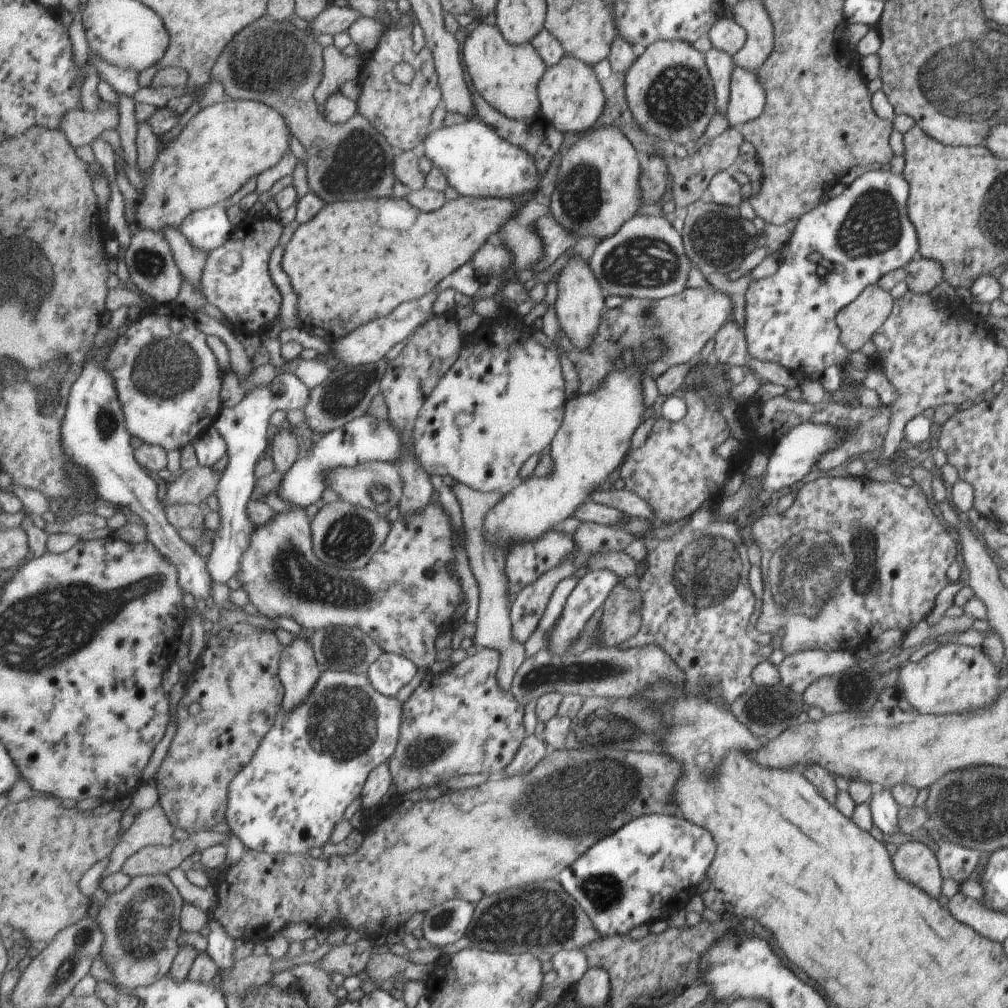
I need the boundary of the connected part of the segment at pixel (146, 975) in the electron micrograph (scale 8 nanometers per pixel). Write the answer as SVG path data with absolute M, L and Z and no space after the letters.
M162 874L134 876L125 890L108 896L97 914L97 920L104 936L102 956L109 968L112 968L118 987L126 989L149 986L168 976L177 954L182 949L178 942L183 934L181 913L185 904L171 878Z

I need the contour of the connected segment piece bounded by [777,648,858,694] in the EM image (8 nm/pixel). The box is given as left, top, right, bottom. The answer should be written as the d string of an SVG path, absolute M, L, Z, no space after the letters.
M820 648L785 655L777 667L780 685L801 694L811 682L823 676L843 673L846 668L857 664L855 657L851 651L822 651Z

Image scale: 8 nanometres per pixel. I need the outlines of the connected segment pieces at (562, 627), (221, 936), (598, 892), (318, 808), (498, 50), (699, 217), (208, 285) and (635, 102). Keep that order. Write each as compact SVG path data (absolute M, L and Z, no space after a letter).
M605 568L581 573L578 583L571 590L571 594L567 596L567 600L563 604L563 610L561 610L561 614L556 619L557 626L555 626L555 630L551 634L551 640L549 640L549 644L546 646L551 654L564 654L568 652L572 641L578 638L578 634L583 629L585 623L593 612L601 604L604 604L604 601L608 598L608 595L618 581L617 576L611 570L605 570Z
M211 920L209 928L211 932L207 936L208 948L206 954L209 954L221 966L221 970L233 968L233 965L237 962L235 956L236 941L225 932L220 922Z
M647 814L633 818L632 822L627 822L615 833L597 841L569 869L561 870L556 880L563 891L585 910L585 916L593 922L593 928L597 928L601 937L606 938L613 934L627 934L633 926L651 924L651 920L667 920L671 910L683 909L687 900L695 895L695 886L711 864L713 854L715 842L707 830L677 816Z
M327 670L307 700L292 711L282 710L276 724L261 741L255 757L229 784L225 822L245 849L274 855L306 854L331 840L335 826L362 792L373 770L397 752L404 733L404 704L380 694L368 674Z
M479 24L466 38L462 53L475 89L495 110L507 118L526 121L542 112L539 89L549 67L532 43L513 46L497 25Z
M696 201L687 206L681 235L684 236L685 254L695 268L706 277L713 272L726 273L737 269L750 252L761 247L759 232L751 221L741 219L727 205Z
M262 218L254 224L239 224L230 241L208 254L202 274L202 291L208 302L215 305L239 332L261 334L278 318L282 294L270 273L273 250L279 246L283 226L277 218Z
M677 40L655 42L645 47L645 52L632 62L631 67L625 73L624 96L628 112L633 115L640 130L645 130L646 134L662 141L667 141L667 138L671 138L671 134L677 130L681 136L685 134L687 140L696 141L703 134L705 126L709 124L711 114L715 112L713 84L705 68L703 54L691 48L691 45Z

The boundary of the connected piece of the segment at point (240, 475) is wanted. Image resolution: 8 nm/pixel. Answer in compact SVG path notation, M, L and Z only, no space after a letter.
M293 372L276 375L266 387L253 389L243 400L232 408L224 408L215 426L228 444L228 465L215 492L219 500L221 524L214 538L214 549L206 559L209 572L215 583L225 583L237 578L241 572L242 558L252 541L255 524L248 515L247 508L253 486L255 486L255 466L269 446L272 432L271 414L275 410L305 409L309 404L310 389Z

